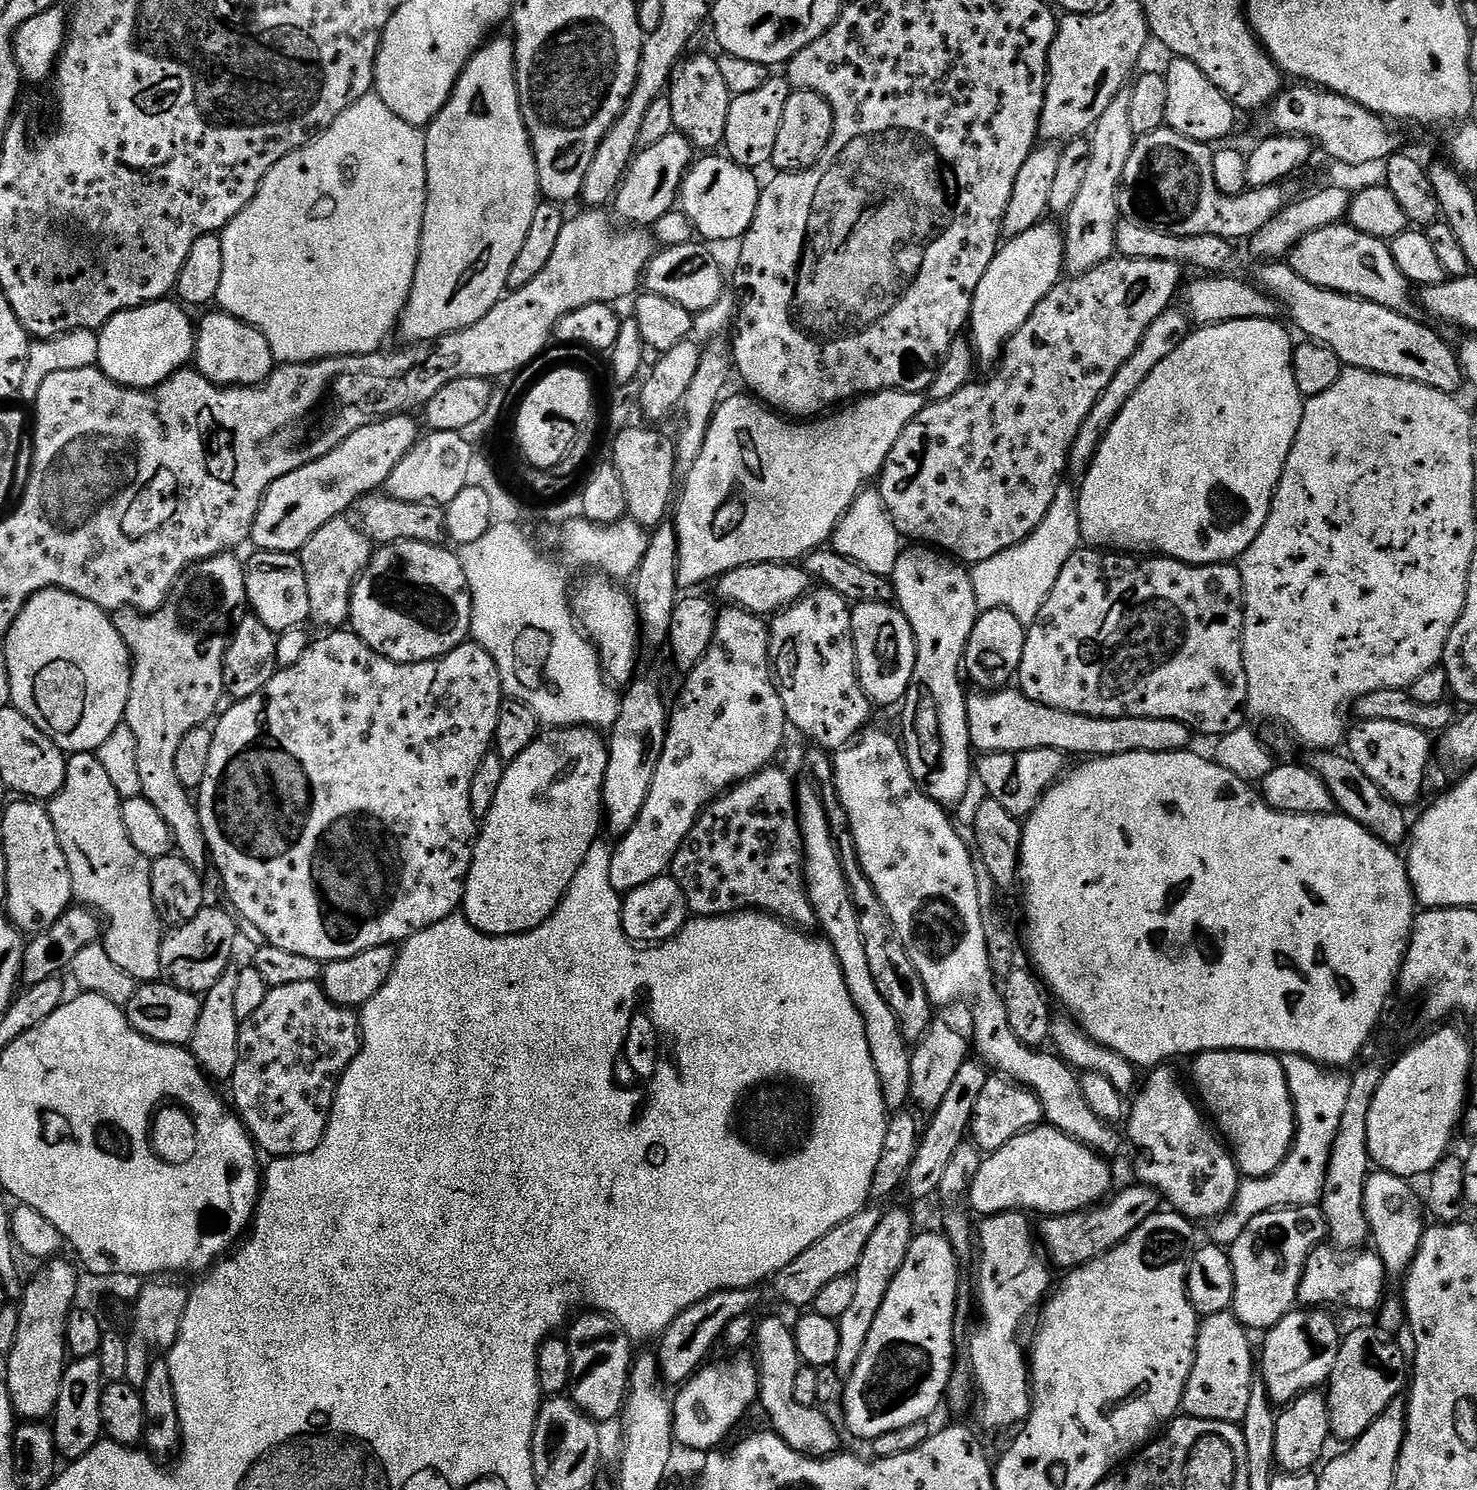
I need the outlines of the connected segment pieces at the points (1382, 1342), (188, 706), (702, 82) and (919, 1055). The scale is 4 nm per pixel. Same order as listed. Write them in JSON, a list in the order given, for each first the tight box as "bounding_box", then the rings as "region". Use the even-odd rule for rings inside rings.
[{"bounding_box":[1326,1327,1410,1442],"region":[[[1379,1327],[1356,1328],[1352,1333],[1345,1335],[1340,1341],[1338,1350],[1338,1362],[1334,1362],[1332,1376],[1326,1385],[1326,1395],[1328,1397],[1328,1409],[1330,1410],[1330,1426],[1332,1427],[1332,1436],[1335,1439],[1351,1442],[1356,1440],[1368,1429],[1370,1422],[1390,1406],[1390,1402],[1401,1399],[1406,1385],[1410,1380],[1410,1364],[1404,1361],[1404,1352],[1395,1344],[1388,1340],[1389,1333],[1381,1330]]]},{"bounding_box":[111,552,247,870],"region":[[[224,552],[221,556],[199,560],[181,574],[176,585],[172,587],[172,593],[168,595],[168,601],[157,612],[139,612],[137,608],[129,606],[117,608],[111,613],[114,626],[118,634],[122,634],[128,653],[132,656],[130,698],[126,702],[124,723],[130,726],[130,730],[134,730],[134,739],[138,741],[138,775],[142,778],[140,795],[148,799],[154,810],[158,810],[160,817],[172,831],[172,843],[178,855],[198,870],[209,867],[208,843],[202,830],[197,801],[193,797],[191,800],[188,797],[191,796],[189,789],[178,782],[174,758],[178,754],[182,738],[186,738],[190,730],[205,727],[217,715],[221,707],[220,699],[225,699],[222,674],[224,655],[234,625],[245,611],[247,602],[245,561],[239,560],[232,552]]]},{"bounding_box":[666,55,733,154],"region":[[[715,55],[691,56],[672,73],[666,95],[670,102],[670,114],[674,114],[675,131],[683,134],[692,143],[693,149],[708,154],[719,149],[726,138],[726,117],[730,114],[733,95],[722,78],[722,70],[718,70]]]},{"bounding_box":[910,1010,972,1114],"region":[[[948,1010],[945,1016],[937,1015],[933,1019],[929,1032],[915,1045],[910,1062],[910,1100],[921,1113],[931,1114],[942,1106],[942,1098],[950,1091],[958,1070],[970,1060],[970,1035],[972,1025],[967,1019],[955,1016]],[[969,1052],[969,1056],[968,1056]]]}]

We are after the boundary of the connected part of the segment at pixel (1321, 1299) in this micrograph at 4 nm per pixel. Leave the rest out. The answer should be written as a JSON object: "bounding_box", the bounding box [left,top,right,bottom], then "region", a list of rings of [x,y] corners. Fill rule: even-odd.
{"bounding_box":[1296,1242,1390,1313],"region":[[[1325,1242],[1317,1246],[1312,1250],[1312,1253],[1308,1255],[1308,1259],[1304,1262],[1304,1273],[1302,1274],[1302,1278],[1298,1282],[1298,1294],[1296,1295],[1296,1303],[1300,1306],[1332,1306],[1328,1304],[1345,1304],[1348,1308],[1353,1308],[1356,1312],[1372,1312],[1375,1313],[1377,1309],[1383,1305],[1386,1299],[1386,1293],[1384,1291],[1388,1288],[1388,1283],[1390,1283],[1390,1277],[1388,1271],[1386,1270],[1386,1266],[1382,1262],[1382,1258],[1378,1255],[1374,1250],[1348,1250],[1341,1251],[1341,1249],[1333,1246],[1331,1243]]]}

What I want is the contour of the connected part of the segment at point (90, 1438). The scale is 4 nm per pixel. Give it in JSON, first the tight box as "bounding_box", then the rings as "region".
{"bounding_box":[50,1356,105,1462],"region":[[[96,1356],[73,1359],[65,1367],[64,1377],[58,1390],[56,1410],[50,1420],[50,1427],[54,1434],[57,1453],[65,1456],[65,1461],[71,1462],[82,1458],[95,1444],[102,1439],[104,1423],[102,1422],[102,1394],[105,1381],[102,1379],[102,1366]]]}

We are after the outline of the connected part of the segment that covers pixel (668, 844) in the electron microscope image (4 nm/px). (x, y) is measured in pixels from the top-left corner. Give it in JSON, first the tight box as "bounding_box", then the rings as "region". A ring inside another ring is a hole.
{"bounding_box":[610,606,789,894],"region":[[[724,606],[719,609],[716,617],[716,629],[714,630],[714,642],[710,642],[710,650],[706,652],[706,658],[698,662],[687,673],[684,680],[684,689],[680,692],[680,697],[673,703],[670,708],[670,715],[664,733],[664,749],[658,758],[658,766],[654,770],[654,782],[650,786],[650,794],[646,798],[646,806],[642,806],[642,814],[638,814],[638,822],[628,831],[622,839],[613,847],[612,861],[610,862],[610,886],[621,894],[626,894],[654,878],[665,875],[672,867],[672,859],[676,856],[676,851],[682,846],[682,842],[690,834],[690,830],[696,825],[696,819],[700,813],[712,803],[718,796],[724,795],[729,788],[736,784],[741,784],[744,780],[749,780],[754,774],[758,774],[763,768],[769,767],[772,760],[780,752],[780,747],[784,744],[784,728],[789,727],[788,719],[784,716],[784,707],[782,698],[776,689],[776,682],[771,663],[768,659],[768,630],[769,625],[761,617],[747,612],[745,608],[735,606]]]}

